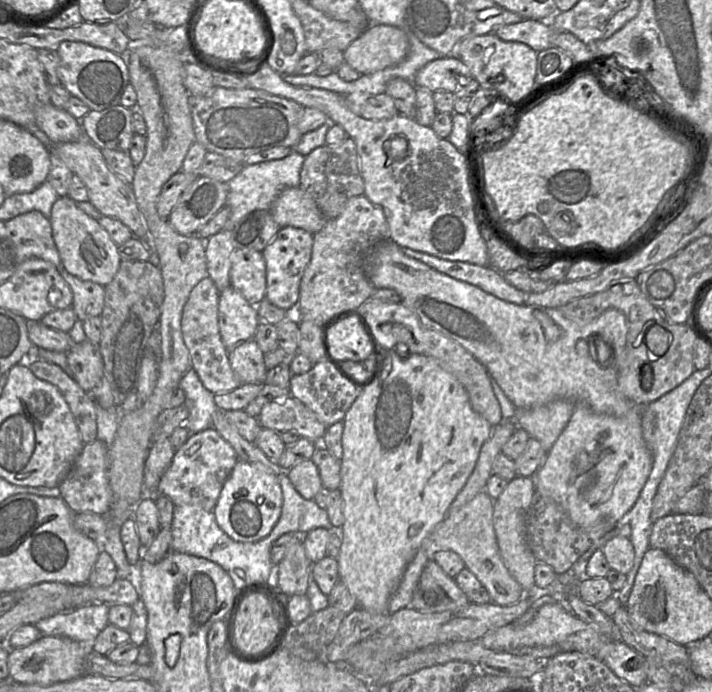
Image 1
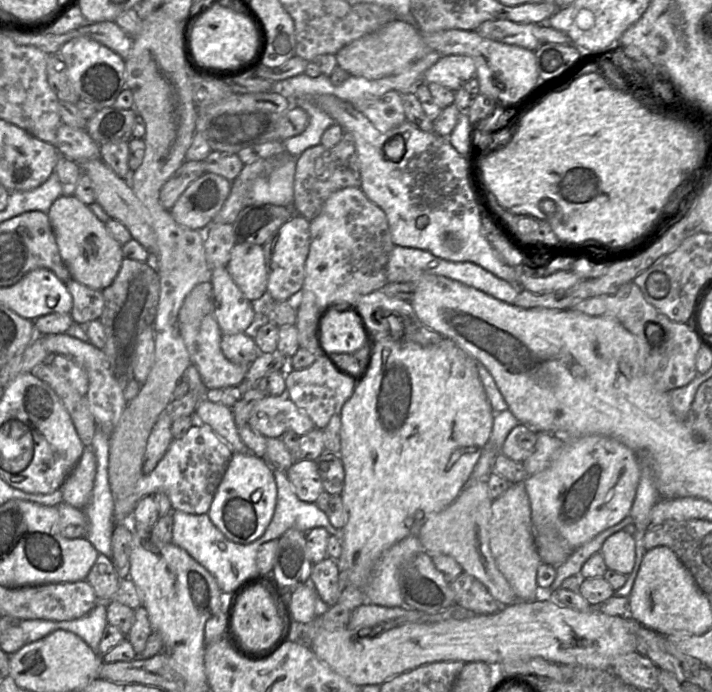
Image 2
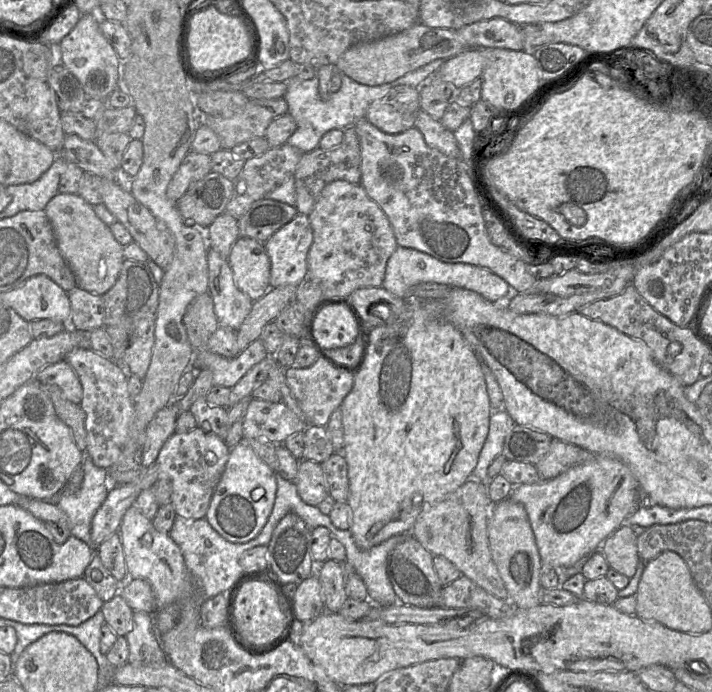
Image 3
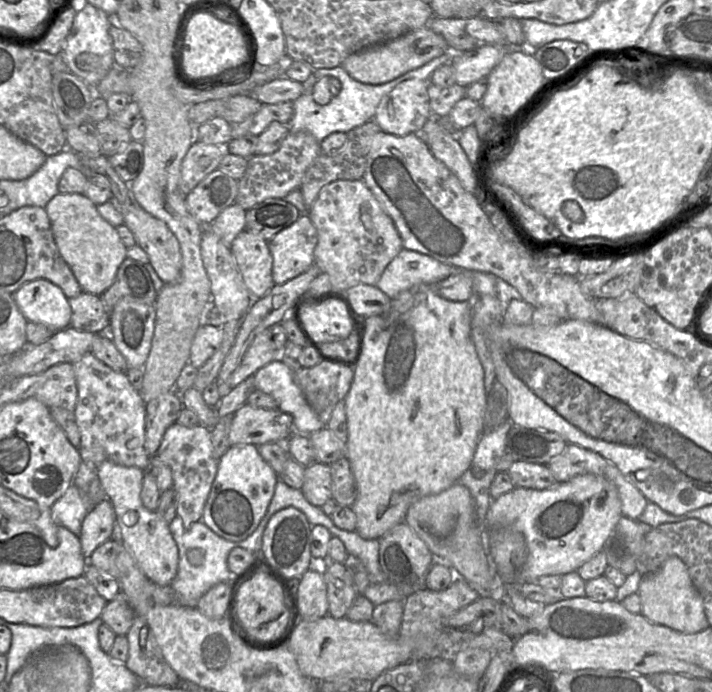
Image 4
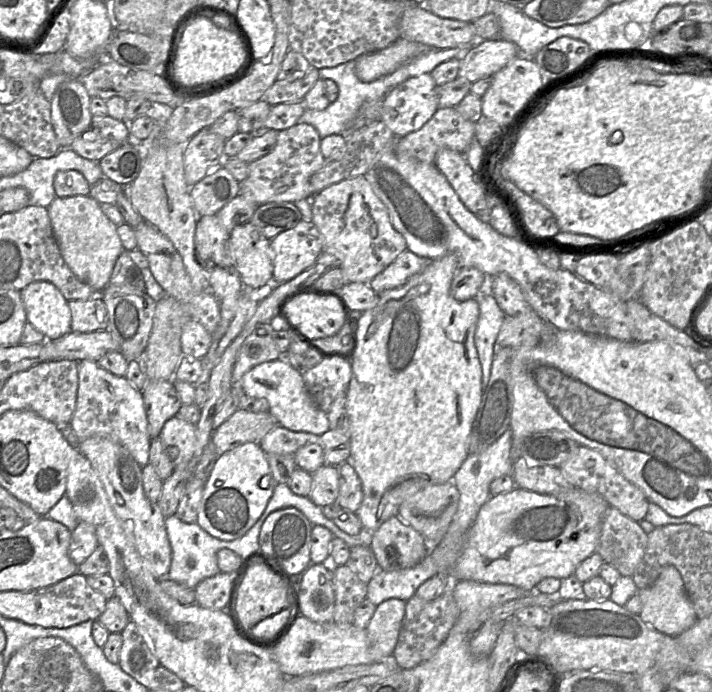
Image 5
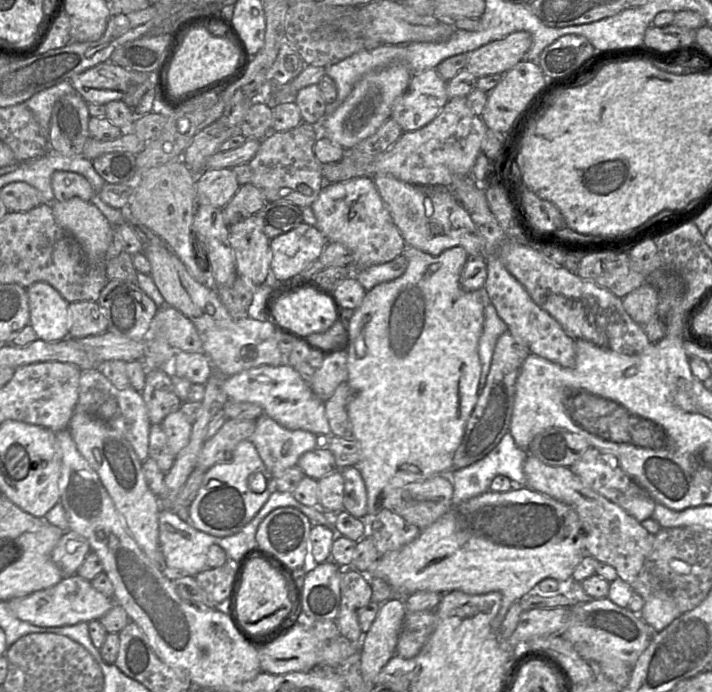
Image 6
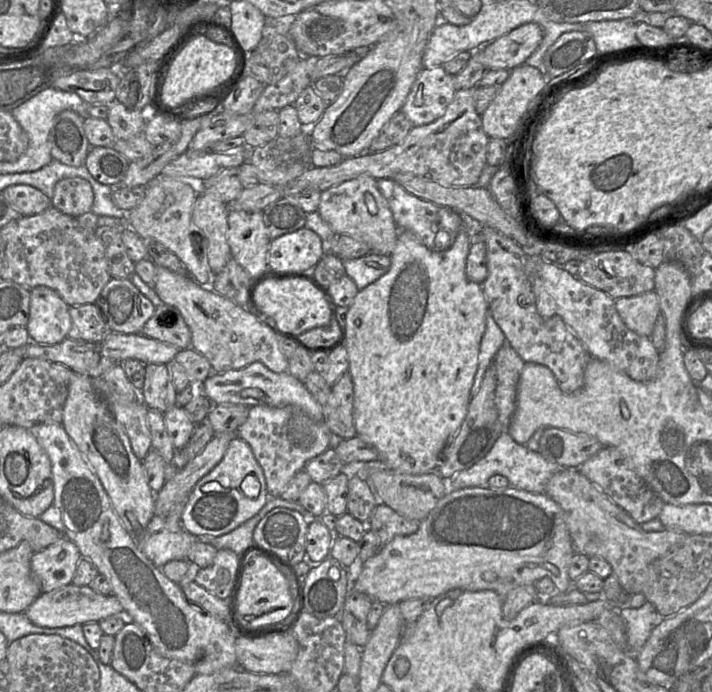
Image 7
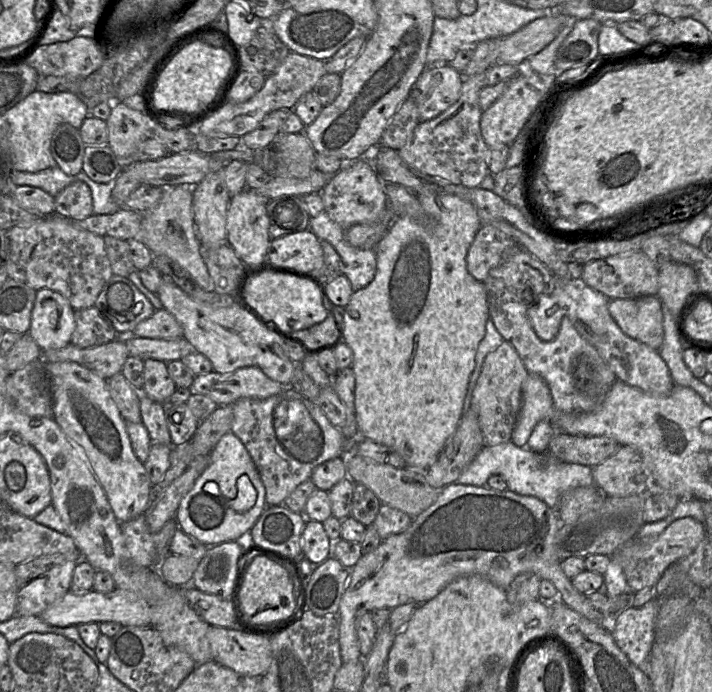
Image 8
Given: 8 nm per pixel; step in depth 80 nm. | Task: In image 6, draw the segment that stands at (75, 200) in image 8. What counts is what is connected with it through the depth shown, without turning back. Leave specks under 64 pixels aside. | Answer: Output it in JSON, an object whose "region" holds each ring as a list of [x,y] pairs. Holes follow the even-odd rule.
{"region":[[[56,171],[52,175],[52,190],[55,201],[66,201],[78,197],[84,201],[91,201],[93,188],[82,175],[69,171]]]}

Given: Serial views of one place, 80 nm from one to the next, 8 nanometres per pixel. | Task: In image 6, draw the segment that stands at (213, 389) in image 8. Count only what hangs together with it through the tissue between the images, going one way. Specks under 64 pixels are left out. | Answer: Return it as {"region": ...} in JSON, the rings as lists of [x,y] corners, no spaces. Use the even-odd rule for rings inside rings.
{"region":[[[287,362],[279,366],[261,365],[225,377],[222,385],[229,402],[259,405],[265,415],[289,430],[304,430],[320,438],[331,435],[325,402],[317,397],[296,369]]]}

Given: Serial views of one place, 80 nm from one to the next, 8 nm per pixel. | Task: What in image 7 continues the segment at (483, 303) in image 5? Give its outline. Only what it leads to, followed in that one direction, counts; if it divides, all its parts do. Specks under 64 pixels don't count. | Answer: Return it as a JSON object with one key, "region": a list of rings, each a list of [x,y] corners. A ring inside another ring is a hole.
{"region":[[[489,309],[486,313],[486,327],[478,355],[478,367],[470,390],[470,400],[479,392],[484,374],[491,366],[498,350],[506,343],[504,333],[496,324]]]}

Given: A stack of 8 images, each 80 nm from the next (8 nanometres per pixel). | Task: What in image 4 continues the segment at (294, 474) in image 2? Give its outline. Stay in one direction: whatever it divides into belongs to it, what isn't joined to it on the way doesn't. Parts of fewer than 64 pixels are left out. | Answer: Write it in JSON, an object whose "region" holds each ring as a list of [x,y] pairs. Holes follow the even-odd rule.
{"region":[[[313,462],[304,468],[304,483],[301,492],[311,505],[321,508],[332,499],[331,487],[330,465]]]}

